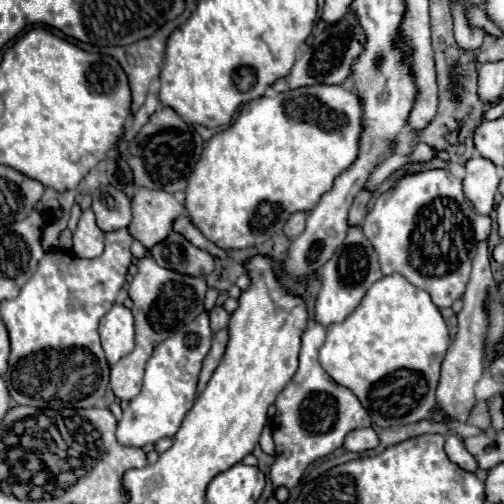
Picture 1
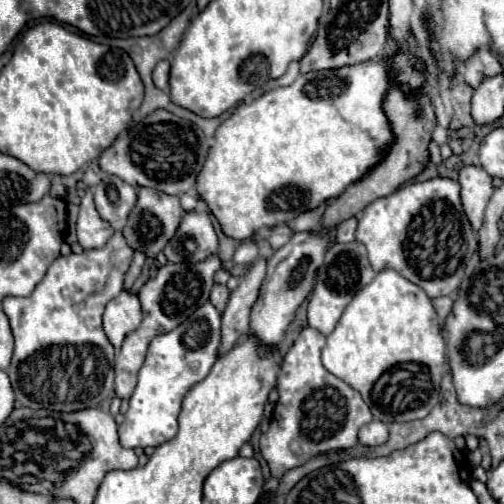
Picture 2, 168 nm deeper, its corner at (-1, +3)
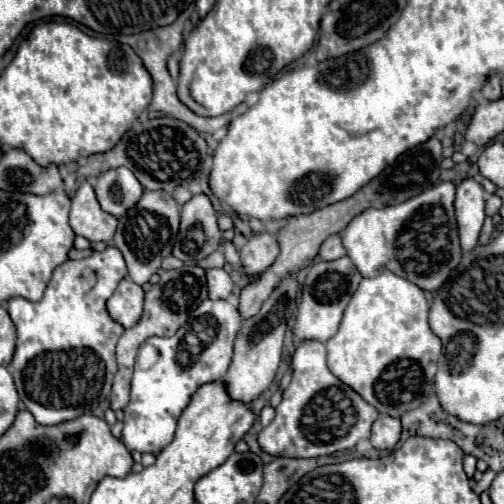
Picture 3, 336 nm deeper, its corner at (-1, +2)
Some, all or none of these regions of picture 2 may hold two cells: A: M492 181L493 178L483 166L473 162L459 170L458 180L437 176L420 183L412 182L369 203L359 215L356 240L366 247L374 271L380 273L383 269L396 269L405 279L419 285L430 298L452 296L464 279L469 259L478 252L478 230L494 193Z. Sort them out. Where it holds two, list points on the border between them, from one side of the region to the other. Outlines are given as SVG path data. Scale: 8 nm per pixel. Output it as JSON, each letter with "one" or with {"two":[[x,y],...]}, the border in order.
{"A":{"two":[[458,180],[462,209],[469,223],[477,231]]}}

